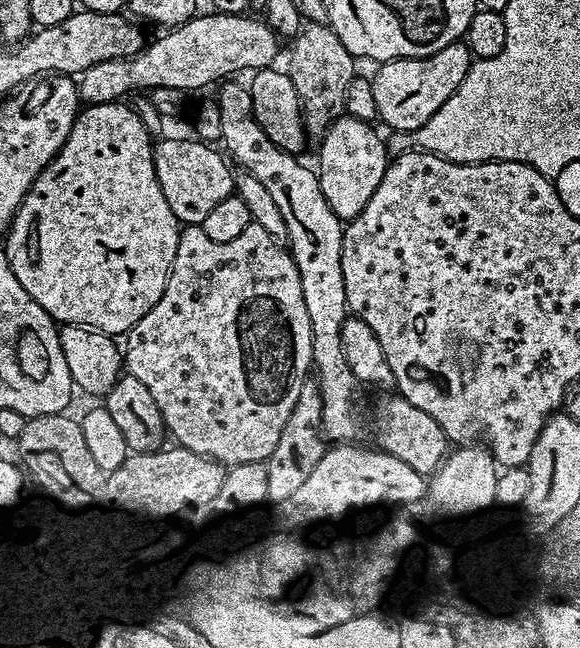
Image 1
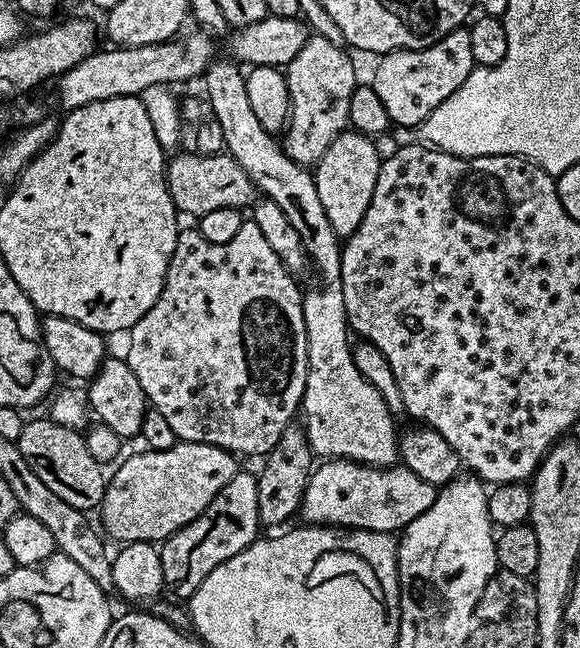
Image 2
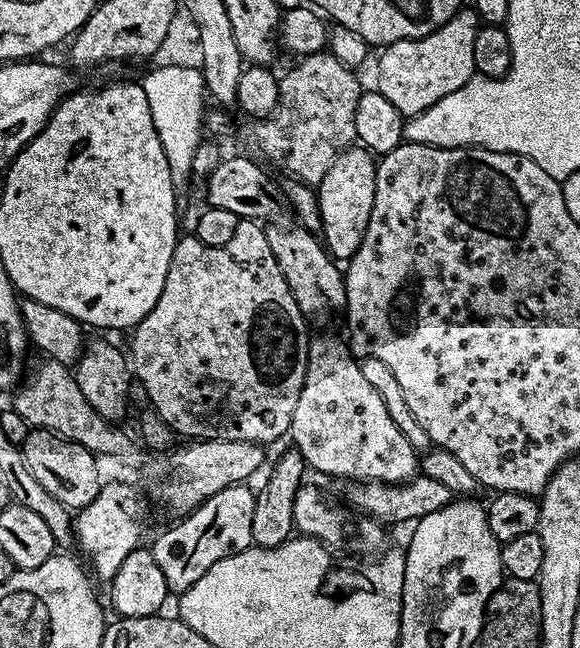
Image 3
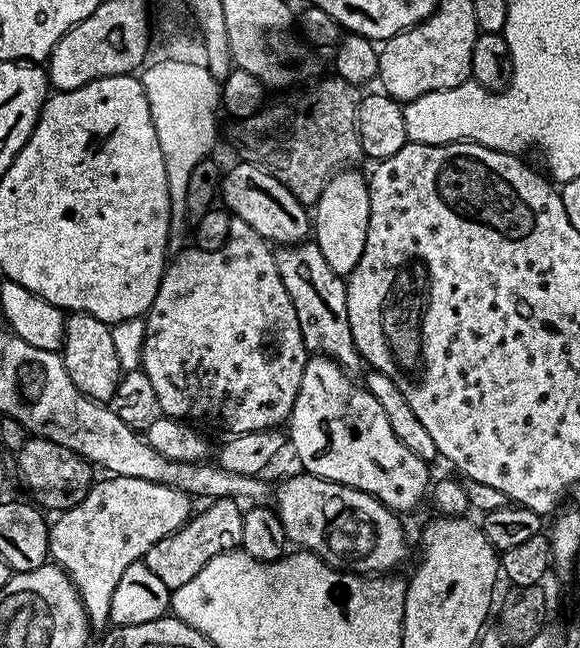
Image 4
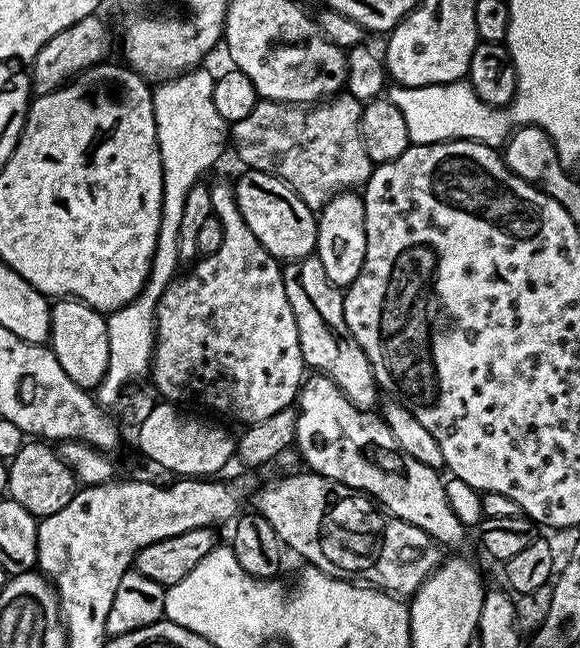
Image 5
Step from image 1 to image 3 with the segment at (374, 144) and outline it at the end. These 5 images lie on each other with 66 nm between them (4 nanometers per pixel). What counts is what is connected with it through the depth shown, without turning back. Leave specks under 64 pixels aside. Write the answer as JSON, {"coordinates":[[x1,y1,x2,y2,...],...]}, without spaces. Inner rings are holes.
{"coordinates":[[353,146,346,149,326,170,318,185,320,201,320,232,322,243,329,256,337,262,347,262,358,250,370,222,370,210,374,210,374,186,377,161,367,148]]}

